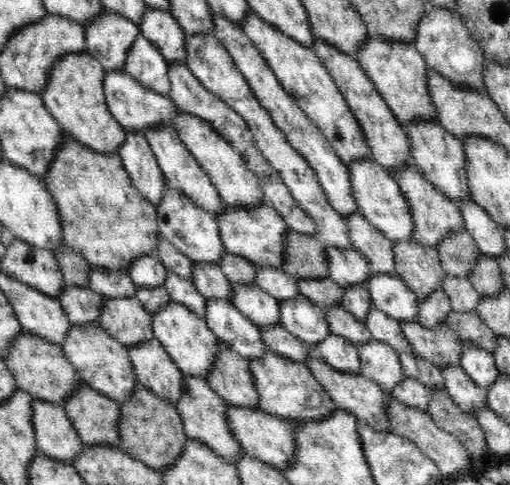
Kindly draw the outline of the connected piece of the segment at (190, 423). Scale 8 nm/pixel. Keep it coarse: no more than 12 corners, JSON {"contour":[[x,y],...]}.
{"contour":[[184,376],[175,403],[185,434],[235,464],[244,451],[223,401]]}

